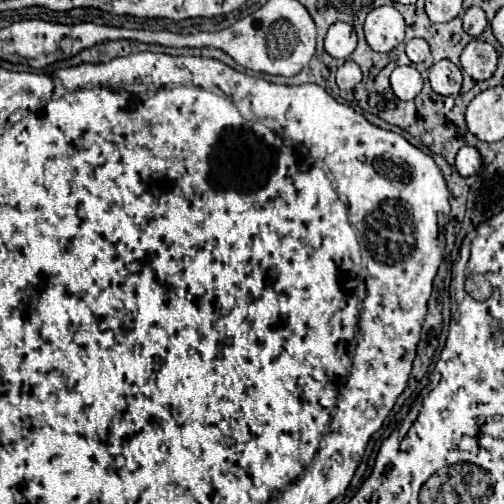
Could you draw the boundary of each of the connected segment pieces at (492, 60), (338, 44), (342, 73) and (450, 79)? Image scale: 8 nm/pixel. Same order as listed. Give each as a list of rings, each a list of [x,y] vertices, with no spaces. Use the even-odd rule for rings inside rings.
[[[472,39],[460,55],[460,63],[464,73],[468,73],[474,81],[490,79],[496,71],[496,49],[480,39]]]
[[[334,23],[326,33],[326,53],[334,59],[348,59],[356,49],[356,33],[348,23]]]
[[[342,61],[336,71],[336,83],[342,91],[352,91],[362,81],[362,71],[354,61]]]
[[[448,59],[430,67],[430,85],[438,95],[458,95],[462,87],[462,71]]]

